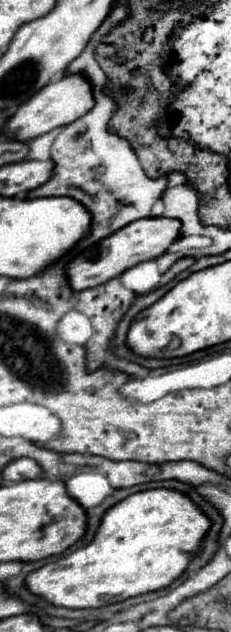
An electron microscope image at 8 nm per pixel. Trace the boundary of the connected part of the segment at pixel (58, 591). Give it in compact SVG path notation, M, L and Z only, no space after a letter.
M169 488L137 492L107 510L91 544L31 572L25 584L33 594L65 608L101 608L163 590L185 572L211 524L183 492Z

